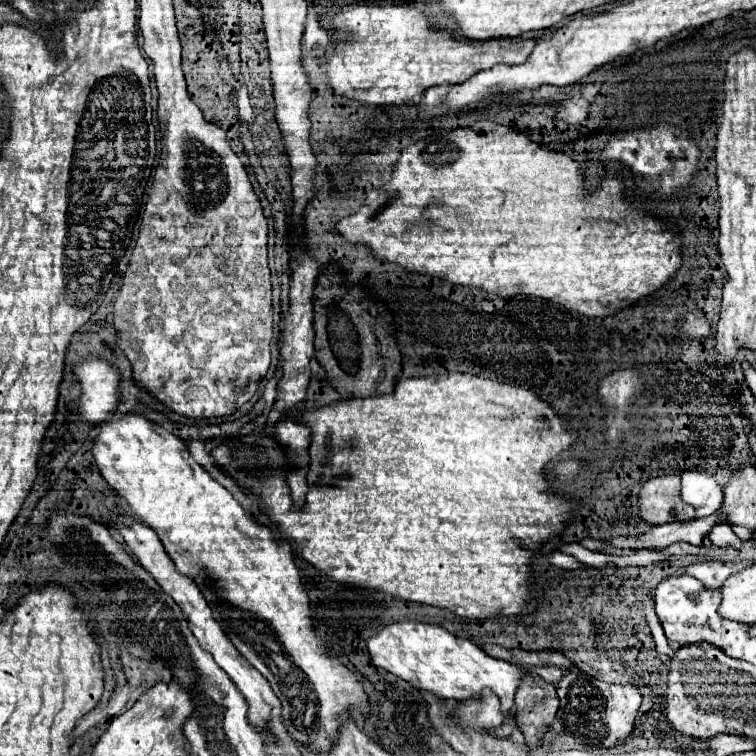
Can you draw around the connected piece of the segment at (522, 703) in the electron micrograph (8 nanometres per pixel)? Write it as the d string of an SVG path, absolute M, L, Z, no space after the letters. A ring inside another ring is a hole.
M533 673L525 675L515 695L515 707L529 713L525 719L527 727L521 731L525 735L525 743L529 747L537 747L543 735L543 727L555 719L555 713L559 709L555 685Z

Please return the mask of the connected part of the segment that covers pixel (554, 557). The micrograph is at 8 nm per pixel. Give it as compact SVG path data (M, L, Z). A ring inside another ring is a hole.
M559 551L549 553L549 563L555 565L555 567L561 567L561 569L577 569L577 567L583 565L583 563L579 563L575 557L565 555L565 553L559 553Z

